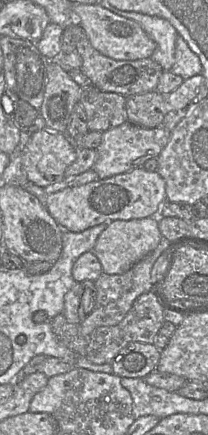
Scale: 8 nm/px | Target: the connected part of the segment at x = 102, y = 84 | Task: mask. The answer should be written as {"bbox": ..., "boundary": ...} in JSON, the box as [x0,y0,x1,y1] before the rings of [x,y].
{"bbox":[72,24,164,97],"boundary":[[[72,24],[76,42],[76,52],[82,57],[80,71],[90,84],[103,92],[113,92],[125,97],[155,91],[164,69],[152,58],[139,60],[114,60],[97,51],[90,43],[84,29],[79,24]]]}

